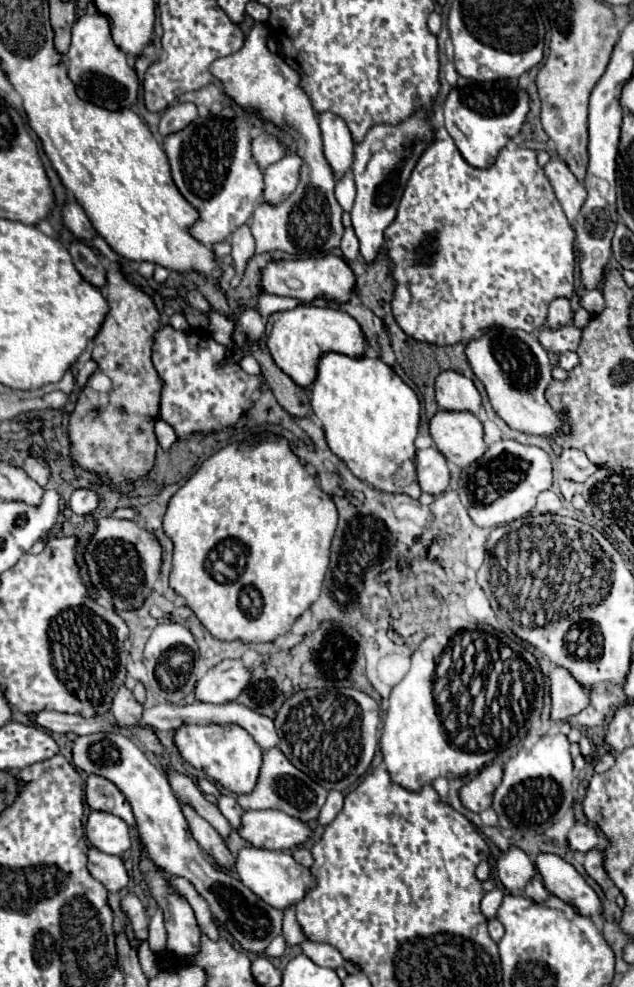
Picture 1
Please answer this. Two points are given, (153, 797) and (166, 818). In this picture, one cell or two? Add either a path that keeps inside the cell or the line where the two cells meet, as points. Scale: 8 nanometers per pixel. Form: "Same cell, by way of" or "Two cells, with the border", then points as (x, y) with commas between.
Same cell, by way of (160, 812)

